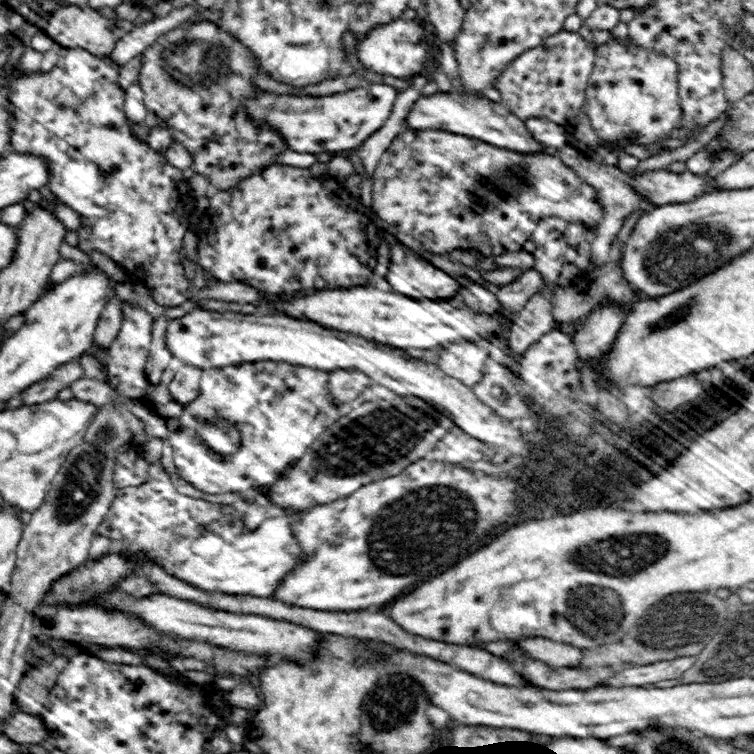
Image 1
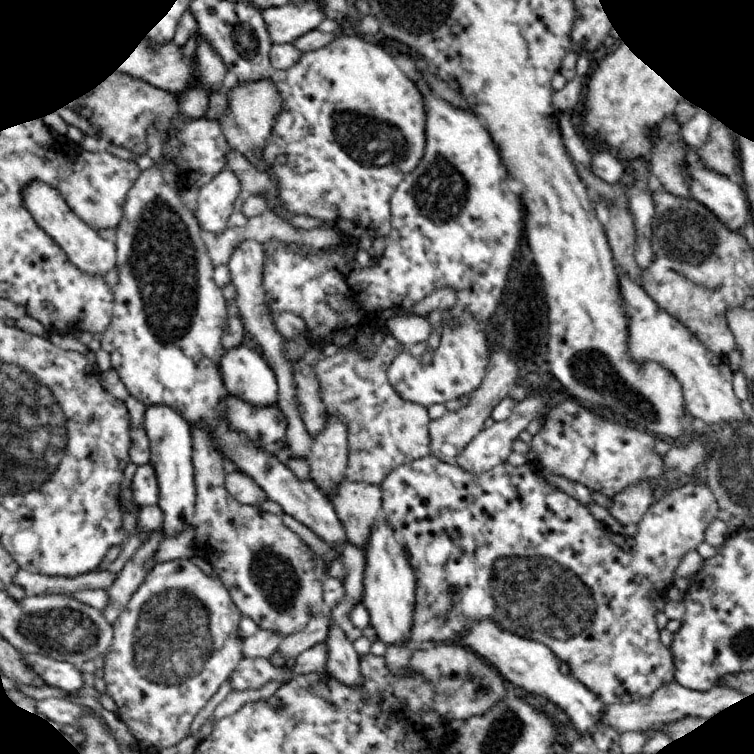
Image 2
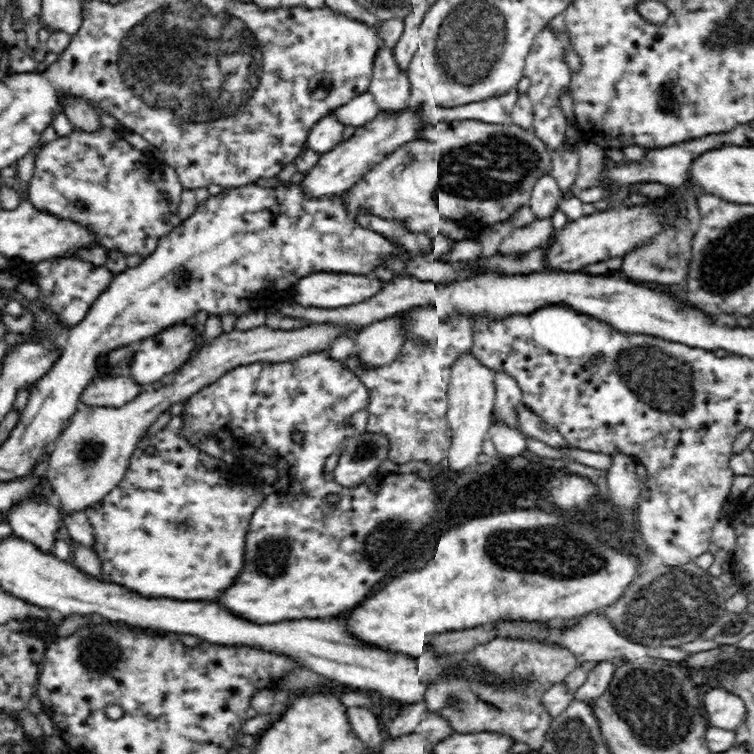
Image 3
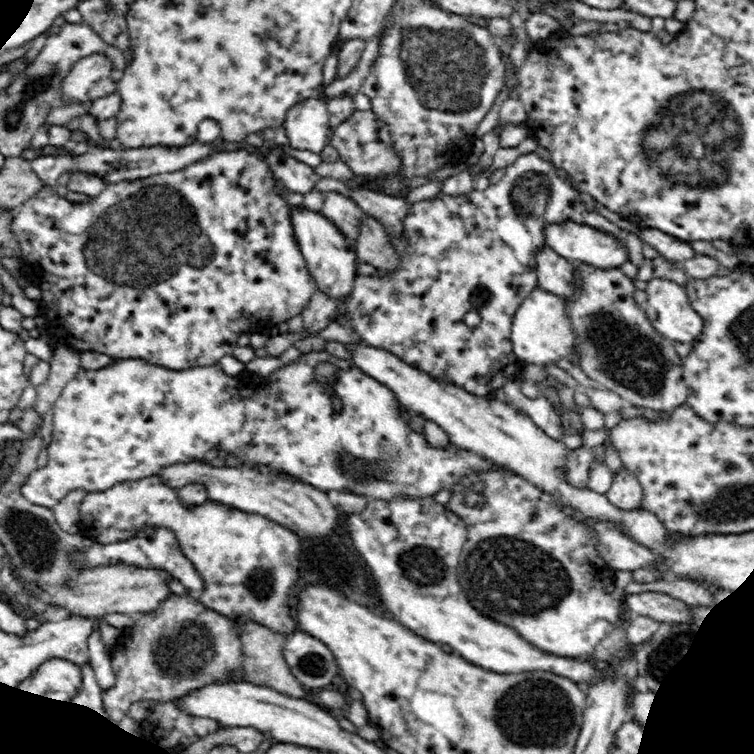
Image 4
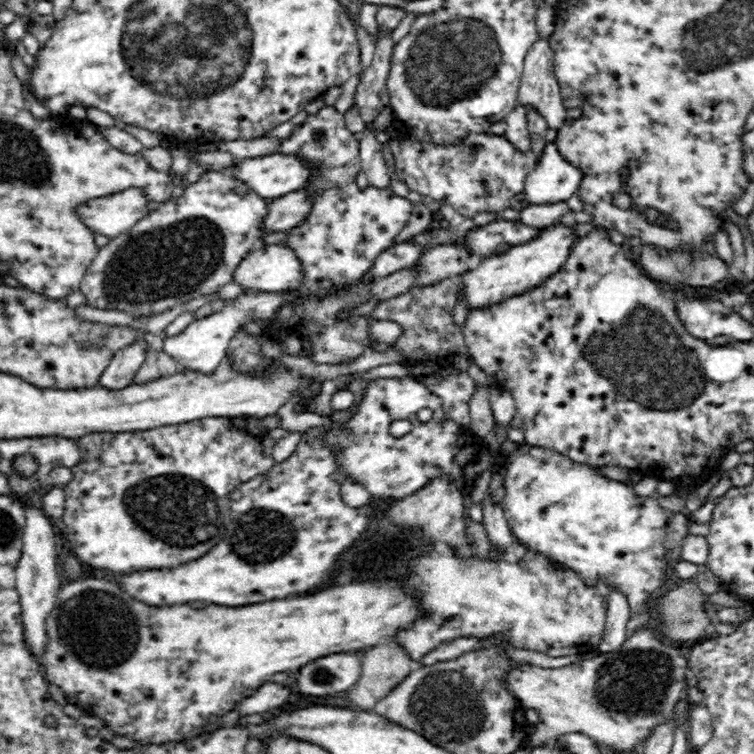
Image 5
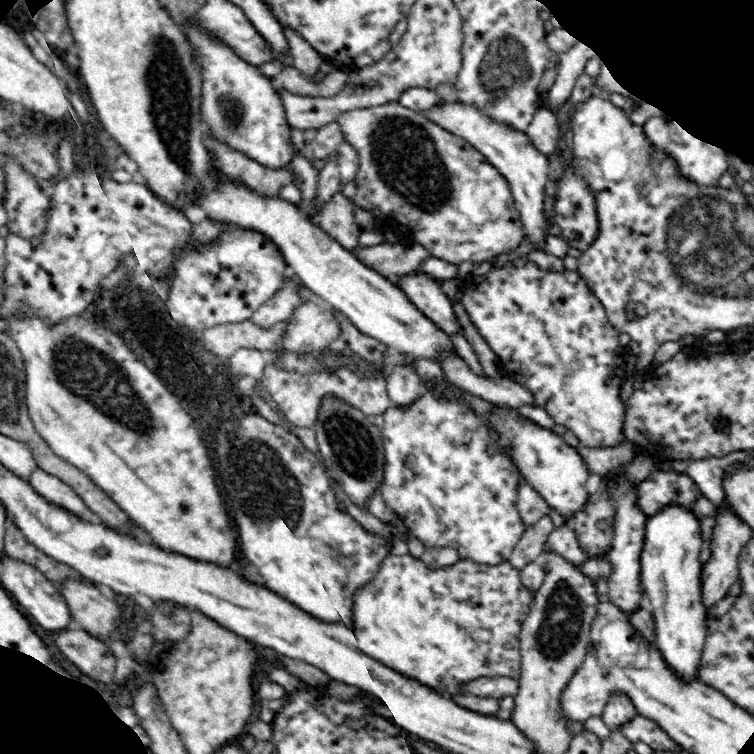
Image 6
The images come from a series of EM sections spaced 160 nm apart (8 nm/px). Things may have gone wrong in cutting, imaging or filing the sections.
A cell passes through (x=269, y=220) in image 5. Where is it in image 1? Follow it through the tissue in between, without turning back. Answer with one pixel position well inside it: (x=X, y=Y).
(x=439, y=193)

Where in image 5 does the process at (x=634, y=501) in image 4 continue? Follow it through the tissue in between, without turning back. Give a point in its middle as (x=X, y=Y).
(x=119, y=375)

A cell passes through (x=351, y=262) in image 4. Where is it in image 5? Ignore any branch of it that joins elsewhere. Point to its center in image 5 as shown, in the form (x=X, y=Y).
(x=523, y=267)

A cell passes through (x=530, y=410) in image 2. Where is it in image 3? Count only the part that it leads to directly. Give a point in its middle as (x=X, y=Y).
(x=508, y=392)

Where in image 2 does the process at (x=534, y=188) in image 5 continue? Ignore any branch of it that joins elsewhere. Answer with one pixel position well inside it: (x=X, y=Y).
(x=343, y=663)

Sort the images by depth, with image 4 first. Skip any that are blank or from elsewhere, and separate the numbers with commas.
4, 5, 2, 3, 6, 1

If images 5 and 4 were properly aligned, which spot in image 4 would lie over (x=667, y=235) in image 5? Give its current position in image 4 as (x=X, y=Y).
(x=169, y=130)

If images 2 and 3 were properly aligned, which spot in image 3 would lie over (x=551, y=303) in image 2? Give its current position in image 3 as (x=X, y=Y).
(x=424, y=571)

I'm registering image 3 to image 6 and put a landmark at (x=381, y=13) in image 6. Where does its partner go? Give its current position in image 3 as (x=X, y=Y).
(x=608, y=71)

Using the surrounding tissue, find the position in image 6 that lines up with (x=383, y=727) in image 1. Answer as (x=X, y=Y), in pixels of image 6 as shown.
(x=151, y=638)

